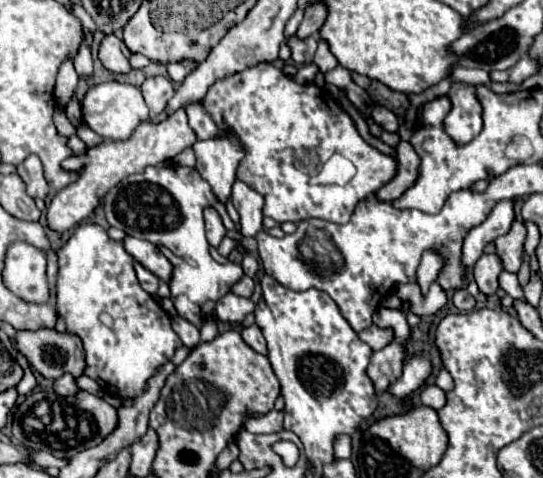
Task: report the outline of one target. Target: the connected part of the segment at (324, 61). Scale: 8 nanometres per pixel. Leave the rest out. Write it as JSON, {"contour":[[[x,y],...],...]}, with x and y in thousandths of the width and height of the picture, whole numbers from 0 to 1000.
{"contour":[[[597,79],[586,84],[586,105],[578,113],[578,134],[593,146],[593,151],[604,151],[611,142],[622,138],[622,126],[611,117],[611,109],[604,105],[604,88]]]}

